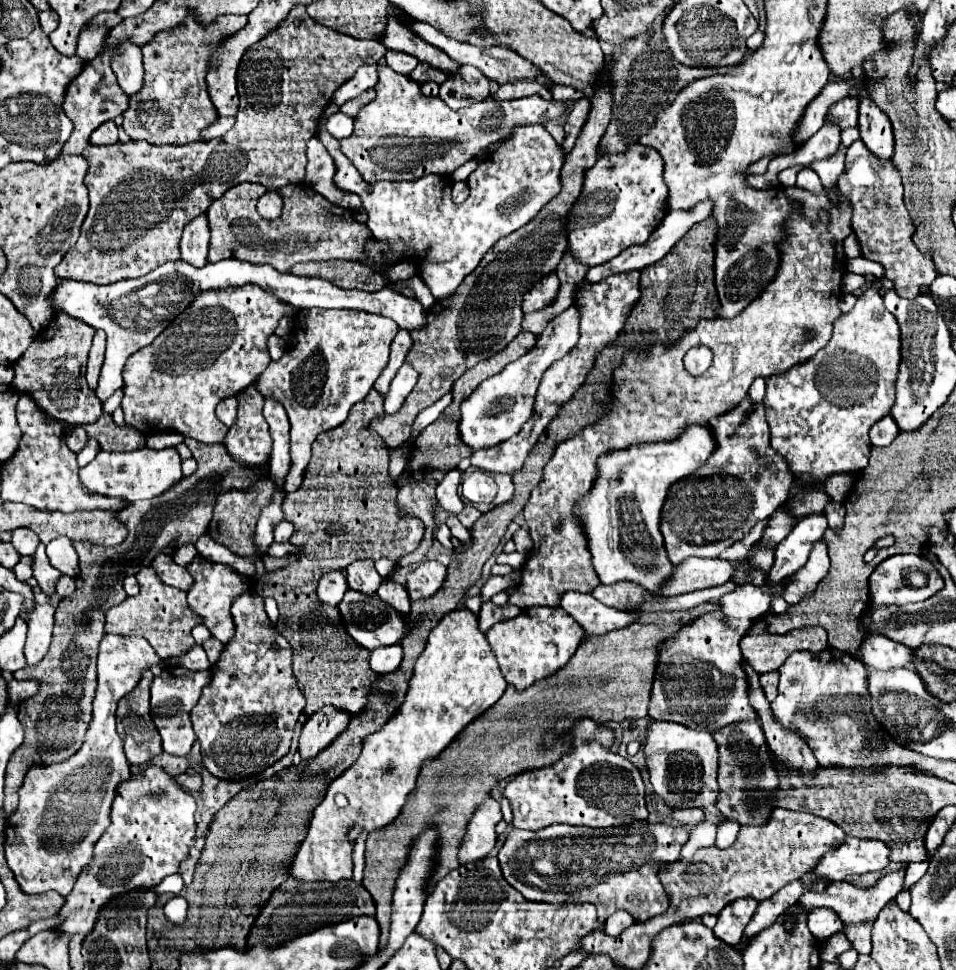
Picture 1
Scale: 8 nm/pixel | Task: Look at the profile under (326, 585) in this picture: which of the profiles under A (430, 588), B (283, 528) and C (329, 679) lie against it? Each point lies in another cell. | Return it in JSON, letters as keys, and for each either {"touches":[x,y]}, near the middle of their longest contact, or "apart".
{"A":"apart","B":"apart","C":{"touches":[319,582]}}

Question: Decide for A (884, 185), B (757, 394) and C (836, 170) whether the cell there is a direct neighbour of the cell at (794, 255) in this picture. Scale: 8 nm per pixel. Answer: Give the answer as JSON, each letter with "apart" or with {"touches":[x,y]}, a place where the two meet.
{"A":{"touches":[850,210]},"B":{"touches":[753,381]},"C":{"touches":[830,201]}}

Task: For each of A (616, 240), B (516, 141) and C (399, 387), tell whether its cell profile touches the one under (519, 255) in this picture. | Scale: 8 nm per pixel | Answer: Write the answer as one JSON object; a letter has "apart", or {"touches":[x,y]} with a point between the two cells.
{"A":{"touches":[576,201]},"B":{"touches":[511,232]},"C":{"touches":[410,391]}}

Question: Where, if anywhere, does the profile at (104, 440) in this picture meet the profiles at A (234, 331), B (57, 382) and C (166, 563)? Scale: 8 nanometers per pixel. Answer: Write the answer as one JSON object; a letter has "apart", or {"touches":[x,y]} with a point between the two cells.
{"A":{"touches":[136,428]},"B":{"touches":[92,422]},"C":"apart"}

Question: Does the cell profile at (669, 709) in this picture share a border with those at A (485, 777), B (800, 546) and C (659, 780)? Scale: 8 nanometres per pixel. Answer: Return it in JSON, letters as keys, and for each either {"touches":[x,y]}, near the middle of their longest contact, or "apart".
{"A":{"touches":[661,648]},"B":{"touches":[774,584]},"C":{"touches":[684,725]}}

